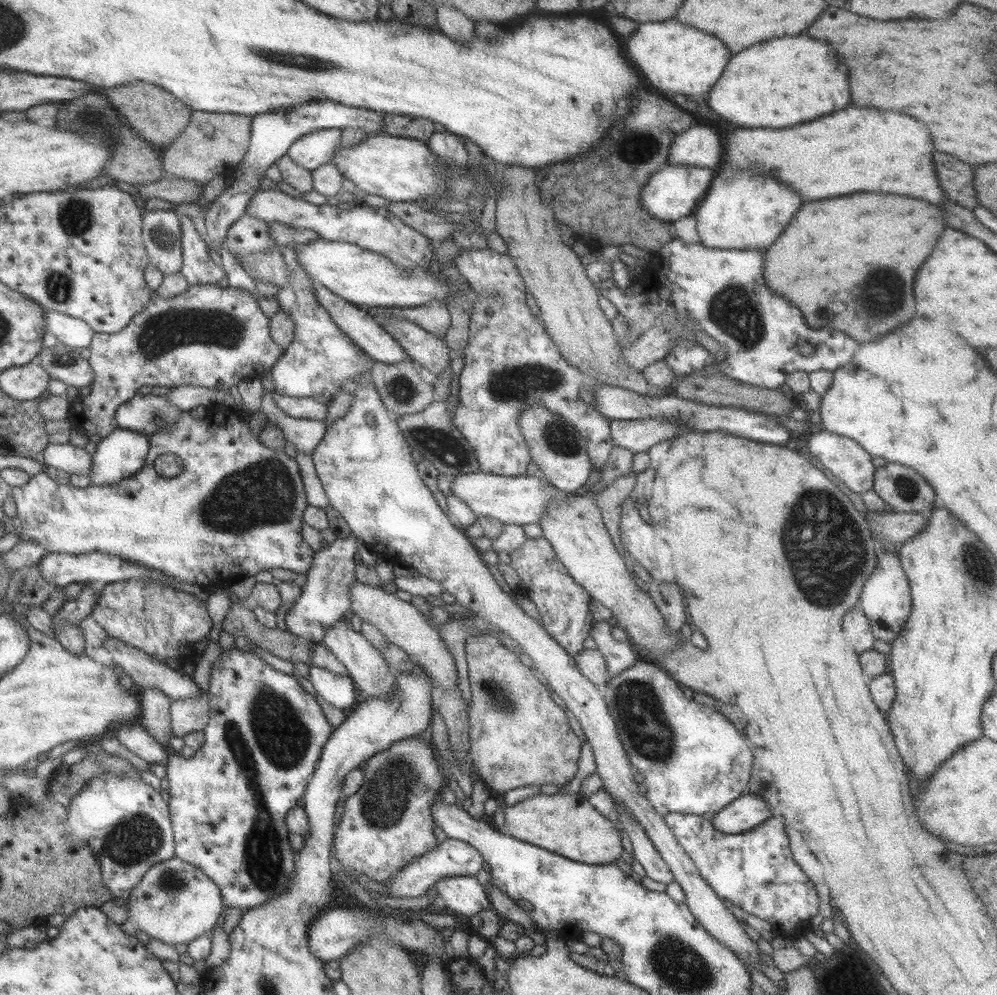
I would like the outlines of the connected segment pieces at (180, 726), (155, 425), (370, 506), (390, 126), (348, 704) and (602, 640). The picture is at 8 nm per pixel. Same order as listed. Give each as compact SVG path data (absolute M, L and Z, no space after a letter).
M208 692L195 699L173 700L170 705L171 723L175 736L204 731L211 716Z
M161 390L158 394L135 395L124 402L116 412L116 422L120 429L130 430L151 439L156 433L176 425L184 412L170 404Z
M369 380L369 383L364 387L358 386L358 389L352 393L352 409L348 409L346 416L334 421L327 428L326 436L316 446L311 455L316 473L328 495L329 504L346 520L352 531L351 535L356 539L360 539L365 545L370 546L377 555L395 564L397 562L408 564L412 571L414 570L432 580L440 581L440 584L444 587L445 595L450 600L469 608L476 617L484 617L486 621L496 625L498 630L502 630L520 644L524 652L523 657L528 660L551 692L556 692L564 700L569 711L573 712L579 720L586 735L586 741L593 750L597 773L602 779L604 790L611 794L618 805L623 806L625 811L634 817L634 820L644 829L644 832L647 832L652 844L654 844L664 862L670 867L674 881L684 891L686 896L685 904L690 909L690 913L696 917L710 936L732 951L749 971L753 968L760 969L760 966L762 966L760 961L761 951L758 949L757 942L746 934L746 929L740 924L740 920L724 906L720 896L716 895L714 890L708 886L705 878L700 876L698 867L678 844L676 836L669 829L664 817L654 810L647 796L640 793L638 783L634 780L634 768L625 752L615 720L612 718L606 704L602 688L587 680L580 673L575 658L563 646L560 646L540 623L524 613L518 607L517 601L514 598L512 599L511 594L504 591L497 583L494 568L482 560L482 552L474 546L473 540L467 536L465 531L456 528L453 519L442 511L440 504L420 478L417 464L412 459L412 448L402 435L396 418L384 407L374 383L371 380Z
M381 113L386 120L386 126L383 126L383 132L389 135L398 135L416 140L427 140L434 134L434 121L422 119L420 117L406 117L392 113Z
M314 665L309 666L309 672L309 680L314 685L318 696L346 712L358 705L355 684L349 675L332 674Z
M596 621L589 635L595 640L597 649L604 655L610 677L614 678L638 661L639 649L631 641L615 640L610 633L611 629L608 621Z

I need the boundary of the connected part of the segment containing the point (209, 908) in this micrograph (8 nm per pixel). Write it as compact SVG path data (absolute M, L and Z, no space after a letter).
M175 856L157 862L147 870L126 902L132 924L135 922L150 939L169 945L188 945L192 940L210 934L226 910L220 888L200 868Z

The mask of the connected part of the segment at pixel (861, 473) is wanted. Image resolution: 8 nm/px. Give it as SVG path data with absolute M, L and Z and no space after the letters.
M818 428L816 434L810 436L808 440L808 450L814 456L814 460L818 466L827 468L832 476L842 480L852 492L868 492L873 490L873 482L877 468L872 464L873 457L856 443L856 440L851 440L846 436L839 436Z

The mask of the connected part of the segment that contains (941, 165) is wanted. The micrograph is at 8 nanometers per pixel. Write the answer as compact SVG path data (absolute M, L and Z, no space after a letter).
M934 152L934 166L945 197L964 208L976 208L979 202L974 188L972 166L944 152Z

